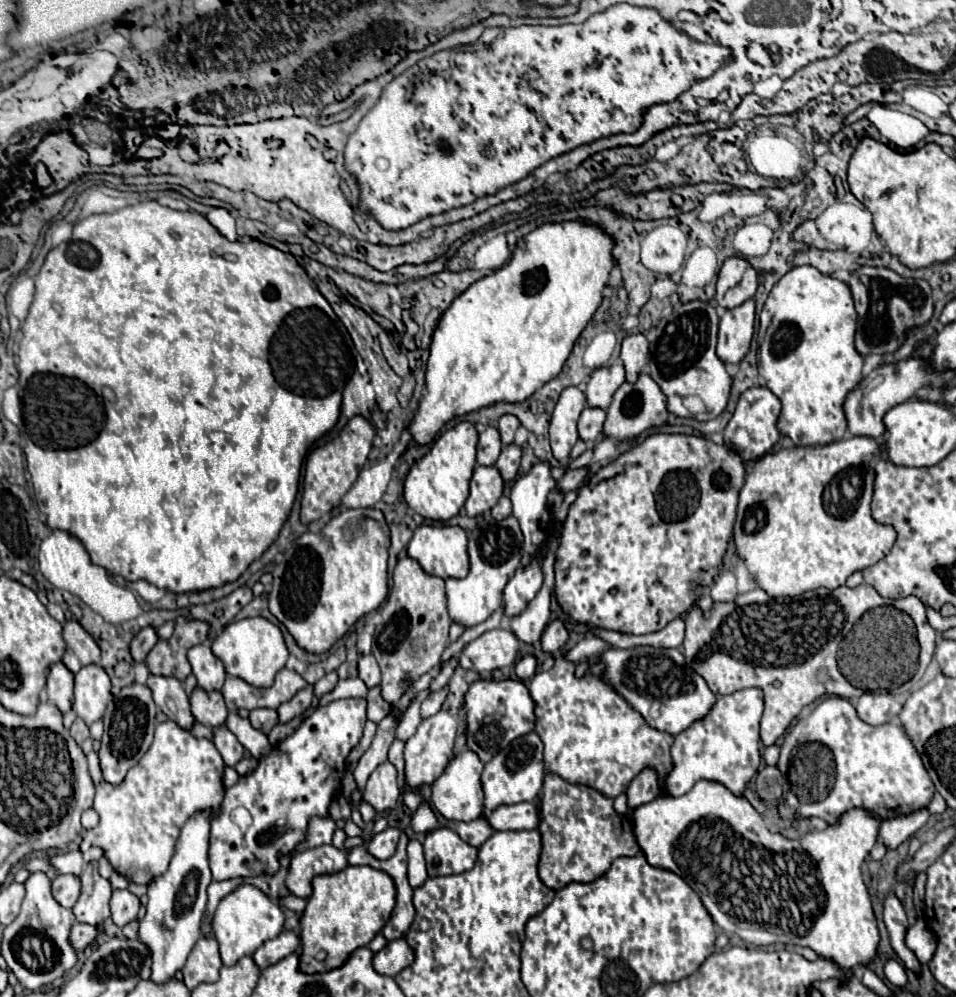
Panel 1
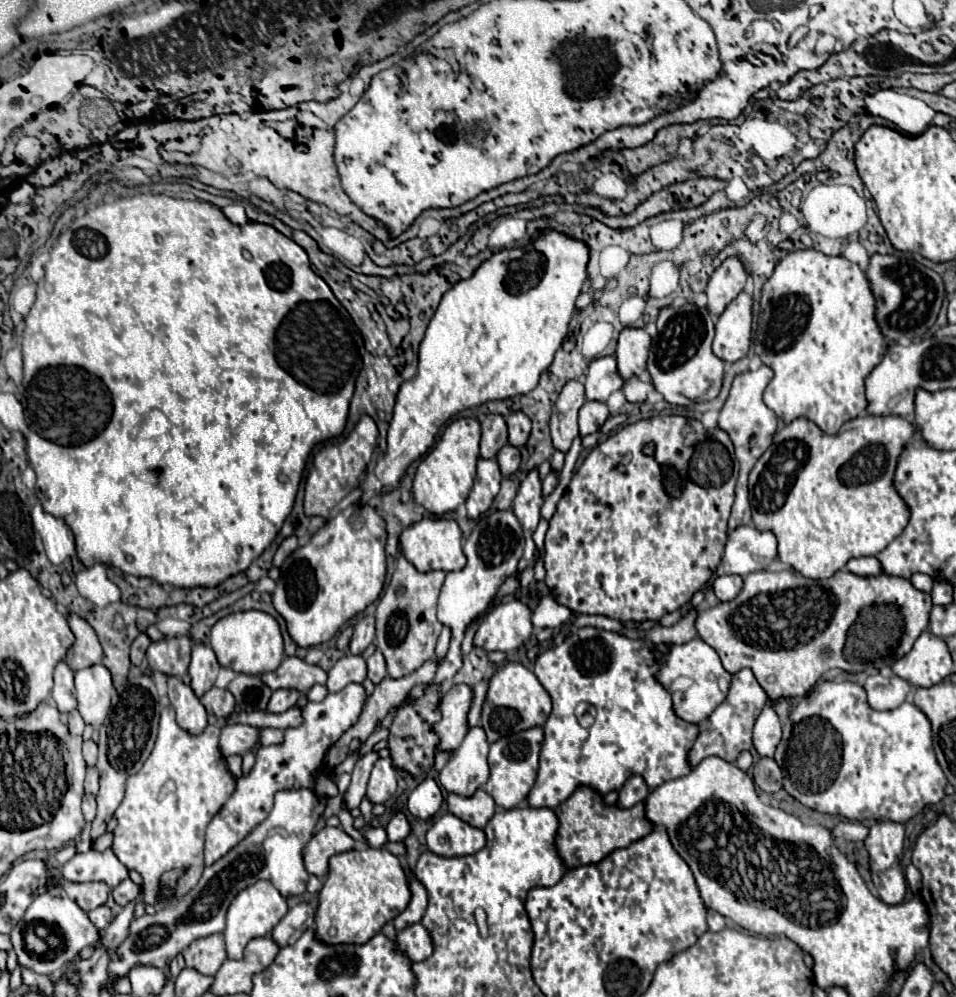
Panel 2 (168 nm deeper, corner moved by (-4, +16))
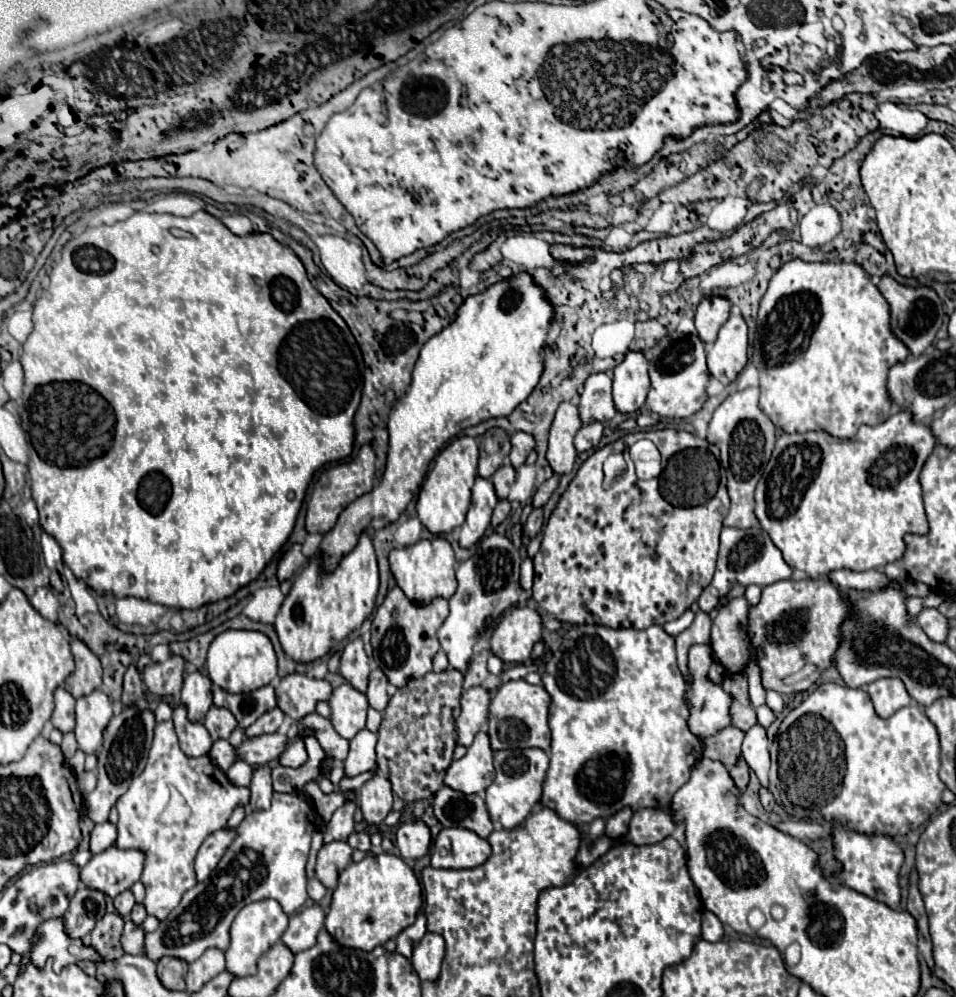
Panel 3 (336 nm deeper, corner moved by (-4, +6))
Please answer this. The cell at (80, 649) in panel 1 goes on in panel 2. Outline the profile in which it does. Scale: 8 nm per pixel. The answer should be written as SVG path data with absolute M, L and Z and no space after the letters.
M69 614L69 626L75 634L75 644L67 652L67 666L77 672L81 668L89 668L103 660L103 650L95 630L77 614Z

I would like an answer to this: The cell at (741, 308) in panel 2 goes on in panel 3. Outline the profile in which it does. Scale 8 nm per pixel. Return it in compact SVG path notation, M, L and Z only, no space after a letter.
M733 312L721 326L717 340L707 350L707 366L713 378L729 384L747 364L747 322L741 312Z

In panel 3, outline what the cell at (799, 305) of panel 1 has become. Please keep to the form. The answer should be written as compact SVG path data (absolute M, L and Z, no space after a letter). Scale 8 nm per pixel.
M789 260L773 274L761 298L751 360L761 378L759 408L783 432L823 430L835 438L853 438L859 426L885 422L893 406L885 388L887 372L907 356L907 346L889 330L889 304L859 264Z

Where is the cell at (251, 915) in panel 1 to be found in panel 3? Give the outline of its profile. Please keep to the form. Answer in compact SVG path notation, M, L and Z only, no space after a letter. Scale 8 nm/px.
M259 900L259 902L251 902L249 906L245 906L233 920L231 924L231 944L225 952L225 960L227 960L227 970L233 976L249 976L257 972L257 960L261 958L261 954L277 944L281 940L281 934L285 932L287 926L287 914L281 910L277 900Z

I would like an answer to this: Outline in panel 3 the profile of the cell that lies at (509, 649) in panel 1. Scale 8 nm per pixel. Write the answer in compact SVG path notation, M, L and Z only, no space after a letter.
M511 608L503 614L491 636L491 652L507 664L525 662L533 644L541 640L541 618L535 608Z

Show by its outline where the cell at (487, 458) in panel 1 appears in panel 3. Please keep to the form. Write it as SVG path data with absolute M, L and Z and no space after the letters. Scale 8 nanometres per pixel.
M501 428L487 430L479 440L479 476L491 478L493 472L507 460L511 450L509 434Z

